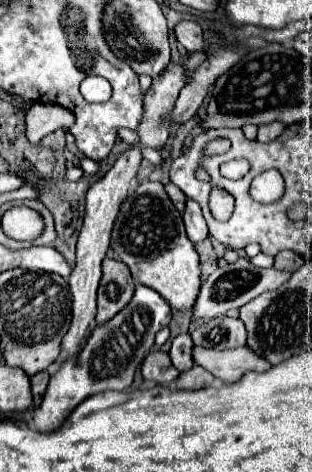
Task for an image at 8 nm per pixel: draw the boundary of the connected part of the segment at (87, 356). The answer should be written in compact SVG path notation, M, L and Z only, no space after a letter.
M138 284L128 306L124 306L108 322L98 324L90 334L86 346L76 356L64 360L58 366L58 370L50 376L44 400L34 412L36 428L40 432L52 432L86 398L106 390L126 390L134 380L136 368L150 352L156 332L168 326L170 320L172 320L172 308L166 304L166 300L156 290Z

